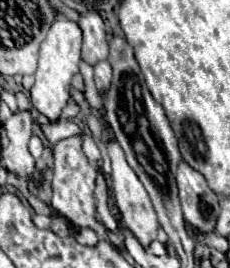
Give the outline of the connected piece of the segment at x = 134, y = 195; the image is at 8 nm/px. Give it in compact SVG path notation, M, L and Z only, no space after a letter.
M107 141L107 153L113 163L113 191L123 221L139 239L143 249L147 249L149 243L157 239L159 229L159 221L151 205L151 199L135 171L125 161L125 153L119 147L119 143Z

